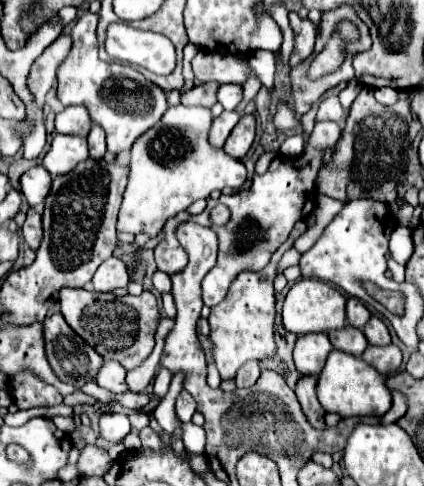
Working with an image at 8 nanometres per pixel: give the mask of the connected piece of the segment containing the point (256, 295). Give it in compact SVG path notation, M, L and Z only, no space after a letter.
M296 222L292 234L288 236L288 240L272 254L270 264L260 270L260 272L240 272L236 276L236 280L232 282L226 298L212 308L208 320L212 326L210 332L210 340L214 342L214 360L216 366L220 370L222 378L234 378L236 370L252 360L252 358L270 358L276 352L276 344L274 344L274 288L272 282L276 278L276 264L280 262L282 254L292 248L294 240L306 230L306 222Z

